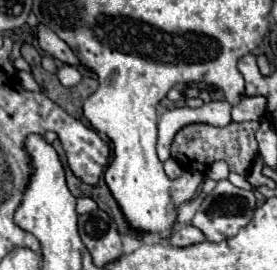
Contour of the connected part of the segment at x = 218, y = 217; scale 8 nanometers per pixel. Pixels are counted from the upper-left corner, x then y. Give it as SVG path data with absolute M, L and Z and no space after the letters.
M220 180L216 188L204 196L192 224L204 232L208 242L222 242L246 226L256 210L256 196L240 190L228 180Z

